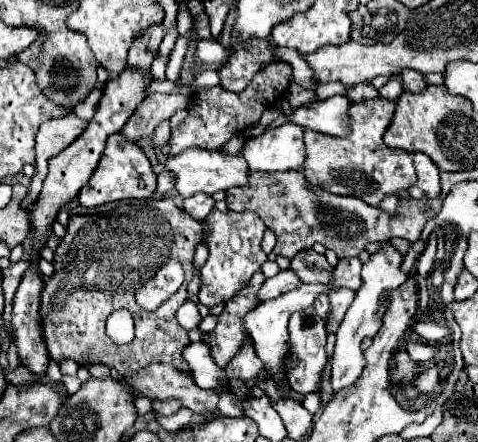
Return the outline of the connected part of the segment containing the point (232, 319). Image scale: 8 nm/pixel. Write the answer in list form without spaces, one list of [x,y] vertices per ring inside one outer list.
[[[257,271],[251,277],[249,285],[225,303],[223,313],[219,315],[217,327],[213,331],[201,335],[201,341],[205,341],[209,345],[211,355],[221,369],[225,369],[227,363],[239,353],[241,345],[245,345],[249,341],[249,333],[243,325],[243,317],[261,303],[259,287],[263,283],[265,283],[265,275],[261,271]]]

